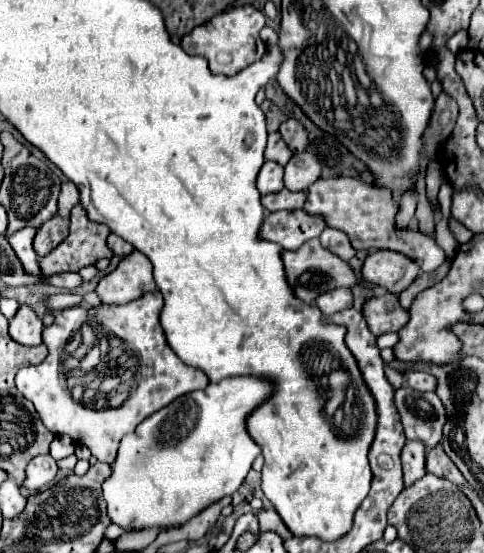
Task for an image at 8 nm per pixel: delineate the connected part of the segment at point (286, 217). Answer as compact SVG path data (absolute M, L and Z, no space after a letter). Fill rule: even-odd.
M303 209L295 211L275 211L265 217L261 235L267 241L279 243L287 251L295 251L313 237L319 237L327 227L325 219L319 215L309 215Z

